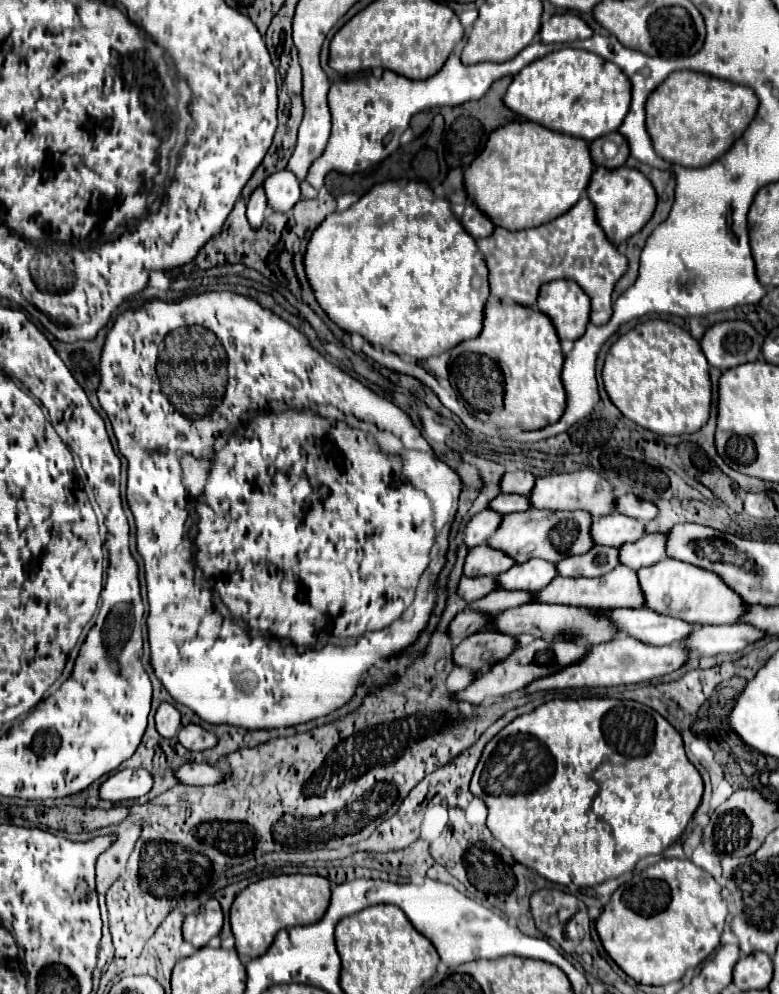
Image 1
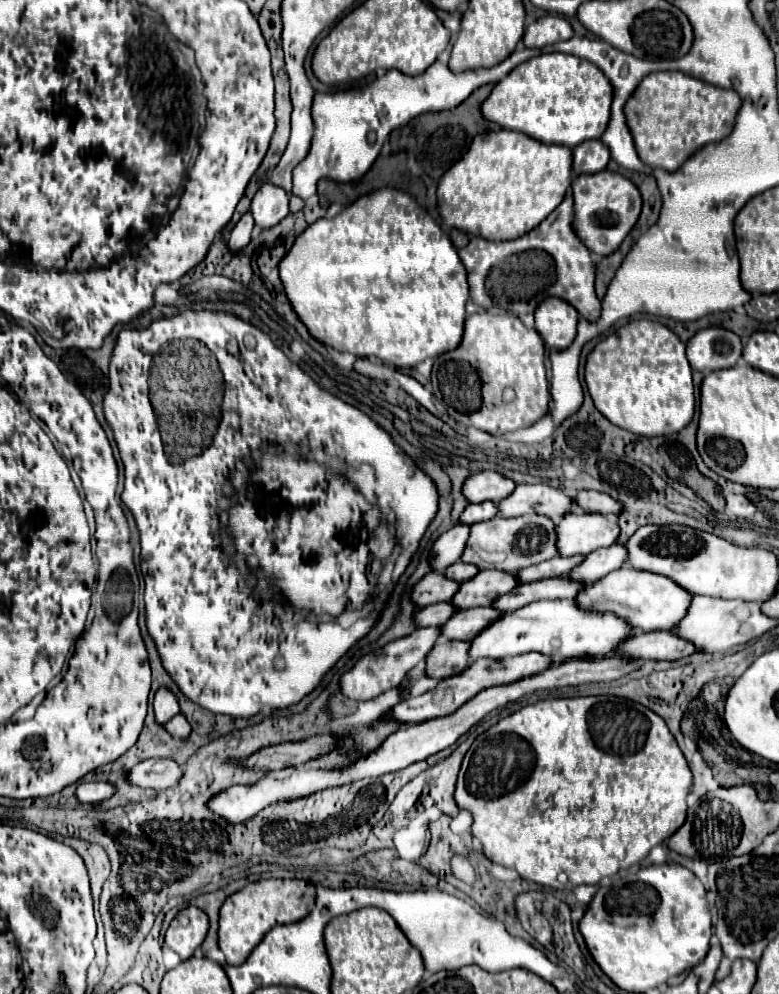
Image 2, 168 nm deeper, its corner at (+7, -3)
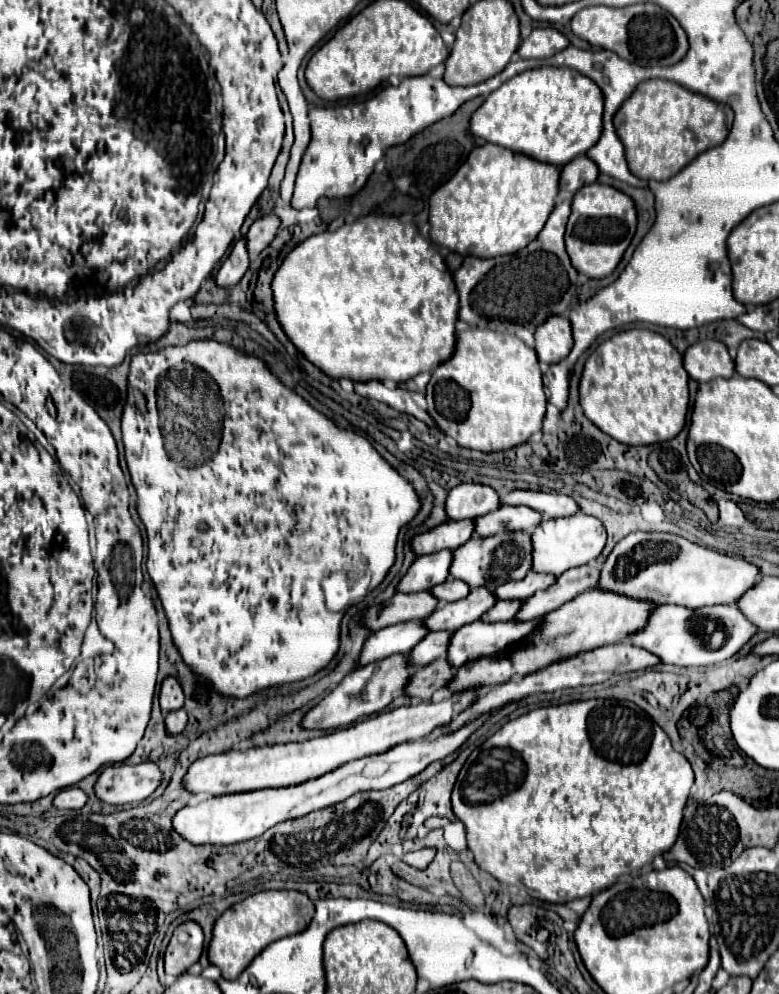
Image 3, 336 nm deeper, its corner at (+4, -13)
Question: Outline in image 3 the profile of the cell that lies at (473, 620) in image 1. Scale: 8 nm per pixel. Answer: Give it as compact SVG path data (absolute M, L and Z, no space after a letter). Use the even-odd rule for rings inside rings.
M392 655L384 661L376 661L370 663L358 671L352 671L350 675L346 675L336 689L332 689L316 707L312 707L300 721L300 725L304 729L340 729L340 727L348 727L352 723L356 723L358 719L370 717L378 711L382 711L384 707L388 707L394 699L396 693L400 693L406 683L408 683L408 661L406 655Z

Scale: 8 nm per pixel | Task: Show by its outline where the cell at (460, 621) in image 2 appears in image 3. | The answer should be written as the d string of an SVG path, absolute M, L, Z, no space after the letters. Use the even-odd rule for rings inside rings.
M440 631L440 633L428 633L410 653L408 659L412 659L412 669L422 667L432 663L434 659L446 657L446 649L450 643L450 633Z

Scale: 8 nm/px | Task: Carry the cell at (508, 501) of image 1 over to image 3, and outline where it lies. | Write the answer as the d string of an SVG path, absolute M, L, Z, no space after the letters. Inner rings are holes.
M462 519L462 521L446 521L434 529L428 529L426 533L418 533L410 539L410 549L414 555L428 555L442 549L454 551L456 547L464 545L474 533L474 521Z

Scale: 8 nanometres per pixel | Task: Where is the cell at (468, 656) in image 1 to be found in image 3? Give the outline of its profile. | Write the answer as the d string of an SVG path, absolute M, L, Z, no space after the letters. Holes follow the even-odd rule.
M436 659L430 665L424 665L412 673L412 679L408 681L408 687L404 693L408 697L418 697L422 701L430 701L436 691L448 685L452 679L452 667L448 659Z

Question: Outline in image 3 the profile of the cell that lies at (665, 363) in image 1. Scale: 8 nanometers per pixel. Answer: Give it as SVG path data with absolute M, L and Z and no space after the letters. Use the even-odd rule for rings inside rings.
M628 329L622 333L612 335L610 339L606 339L584 363L584 371L582 371L582 379L580 379L580 405L584 409L584 415L606 435L614 437L616 441L624 443L624 445L652 445L652 443L662 443L668 439L674 439L674 435L678 435L686 423L686 411L688 411L688 373L682 367L682 355L670 345L670 341L666 341L662 335L648 331L648 329Z

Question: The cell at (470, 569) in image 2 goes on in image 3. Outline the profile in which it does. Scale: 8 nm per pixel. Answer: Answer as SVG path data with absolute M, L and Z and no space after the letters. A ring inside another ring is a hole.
M448 577L444 583L436 585L430 589L432 595L436 595L436 599L440 601L458 601L458 599L464 599L468 595L468 585L464 581L458 581L458 579L452 579Z

